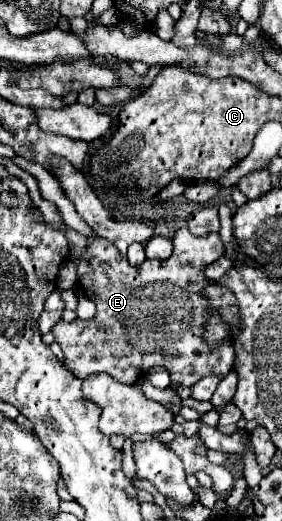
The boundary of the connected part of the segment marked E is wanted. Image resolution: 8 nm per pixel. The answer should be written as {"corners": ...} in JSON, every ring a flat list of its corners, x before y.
{"corners":[[180,228,174,234,172,242,174,252,168,260,144,260,140,266,130,266,126,256,122,256,112,242,100,236,86,236,88,246,84,248,84,254,74,260,74,264,78,270,80,290,84,290,86,296,96,304,96,316,90,320,76,318,74,322,58,322,52,328,52,334,64,352,64,366,72,374,84,380,94,372,106,372,122,384,136,384,136,380,142,378,152,366,164,366,174,382,180,382,182,386,190,388,208,374,226,376,226,372,232,370,234,338,226,336,226,340,220,340,220,344,216,346,210,346,204,340,204,332,210,320,208,308,216,308,220,318,226,320,226,324,232,324,234,328,242,324,240,308,230,288,214,284,204,274,206,266,224,256,224,244,220,240,220,234,216,232,198,238,190,234,188,228]]}

